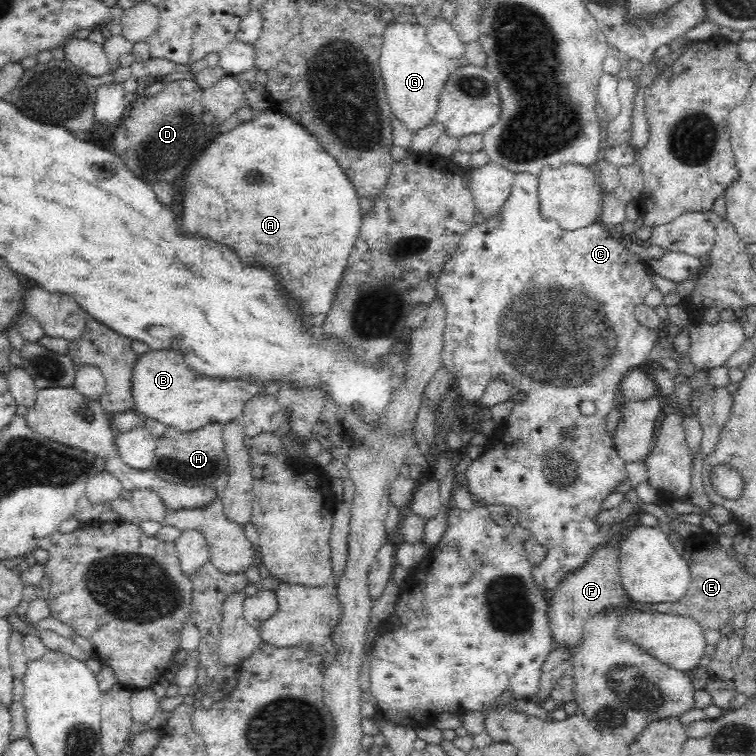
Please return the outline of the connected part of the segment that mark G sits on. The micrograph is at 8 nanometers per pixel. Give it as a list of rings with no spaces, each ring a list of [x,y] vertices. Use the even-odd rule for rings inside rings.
[[[389,14],[379,50],[379,65],[391,113],[400,117],[414,136],[418,129],[430,125],[430,119],[438,109],[440,90],[450,74],[449,59],[440,57],[434,51],[422,21],[416,24],[391,22]]]

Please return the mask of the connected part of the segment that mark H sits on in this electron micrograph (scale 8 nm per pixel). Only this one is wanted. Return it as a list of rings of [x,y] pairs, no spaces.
[[[214,421],[191,432],[181,432],[172,426],[166,427],[161,438],[157,439],[151,470],[159,478],[176,485],[204,487],[226,475],[229,467],[229,457],[225,452],[223,440],[223,425]]]

